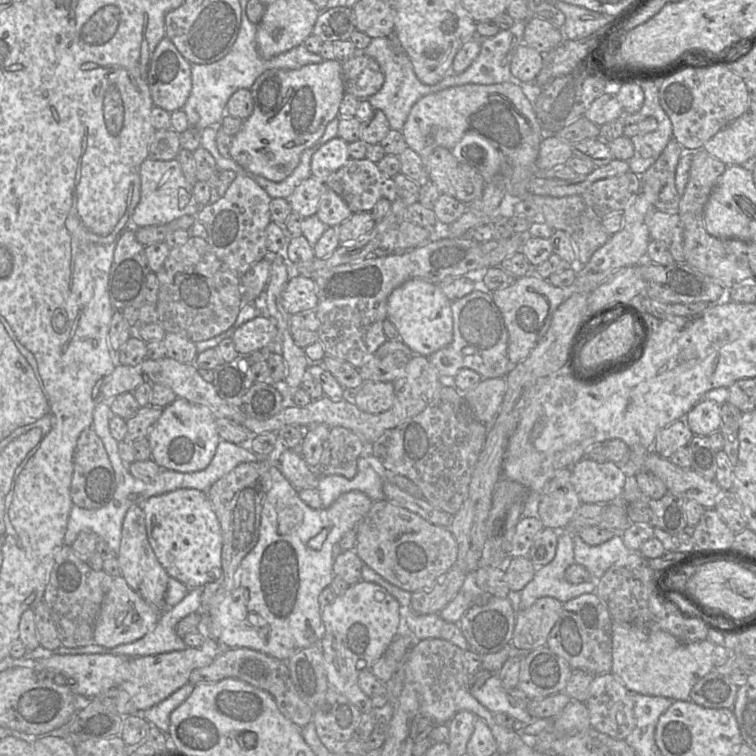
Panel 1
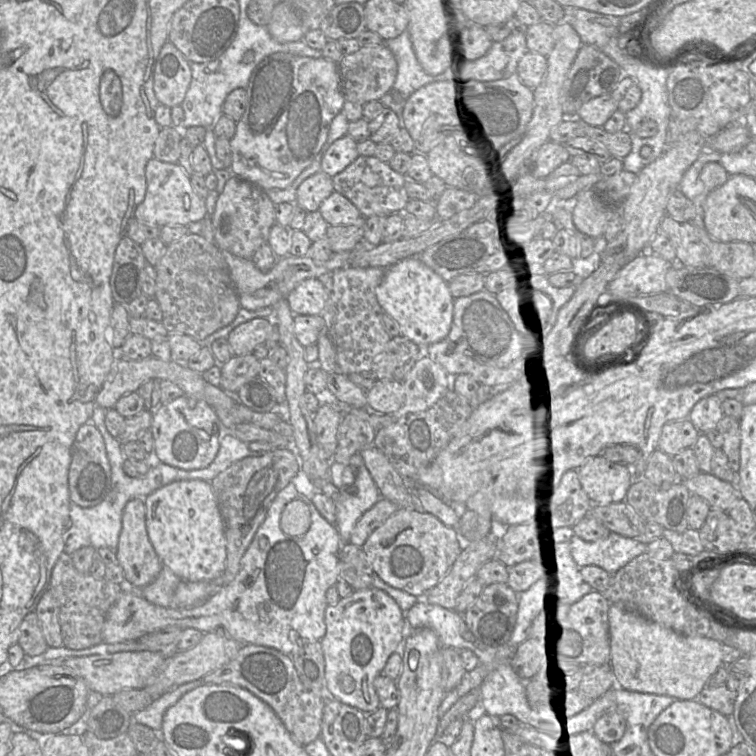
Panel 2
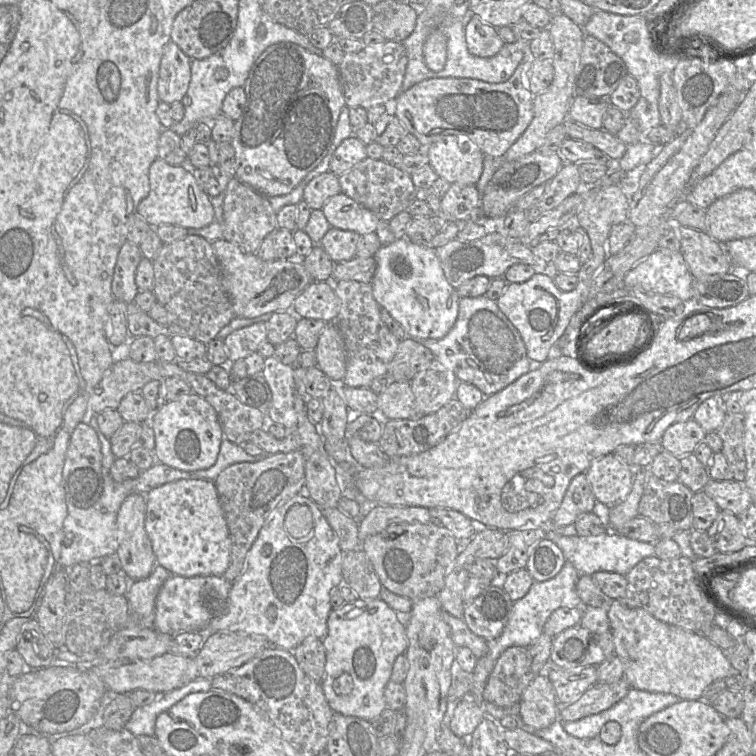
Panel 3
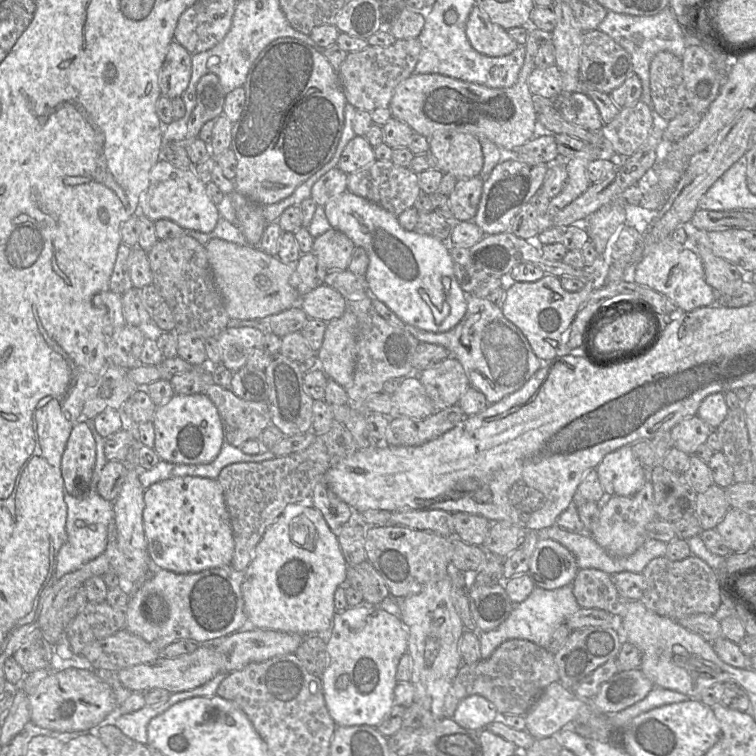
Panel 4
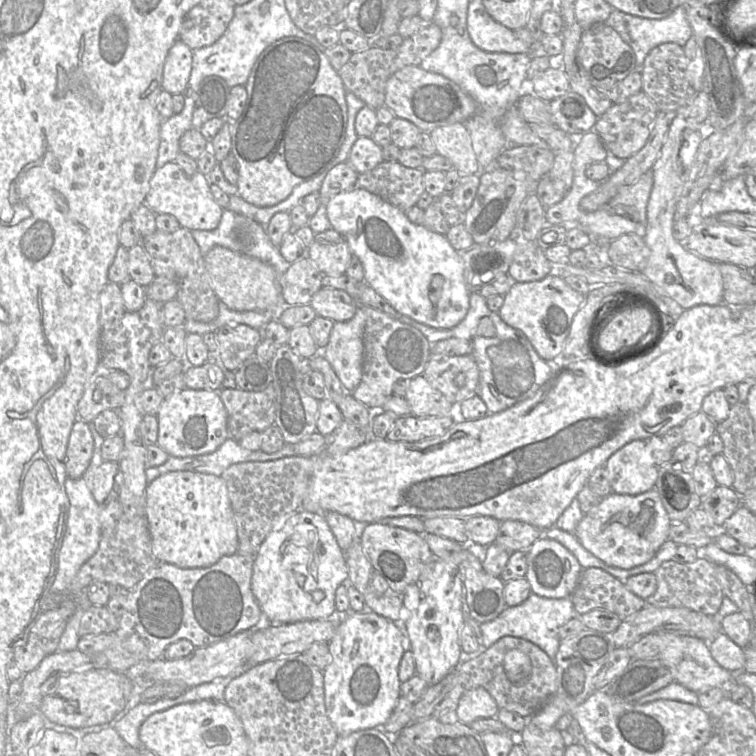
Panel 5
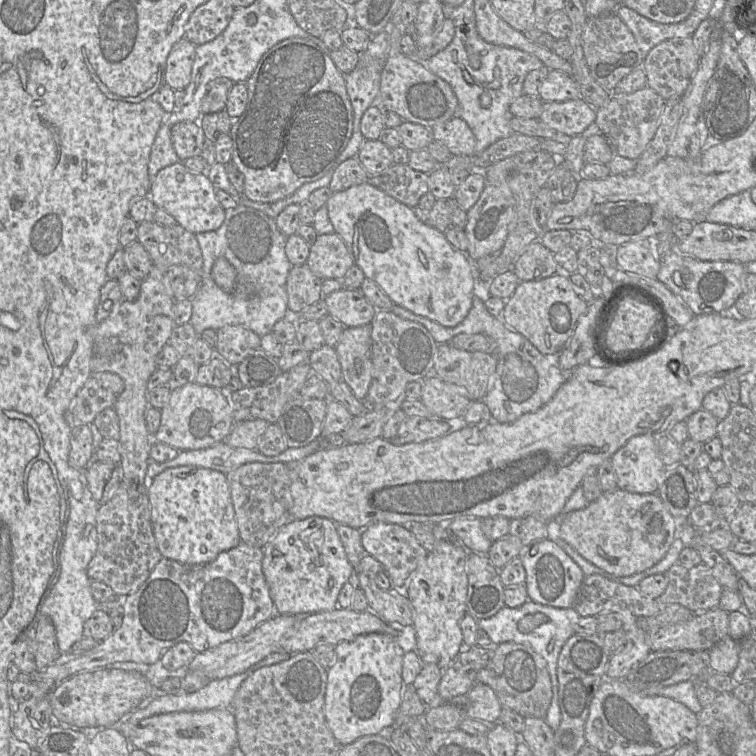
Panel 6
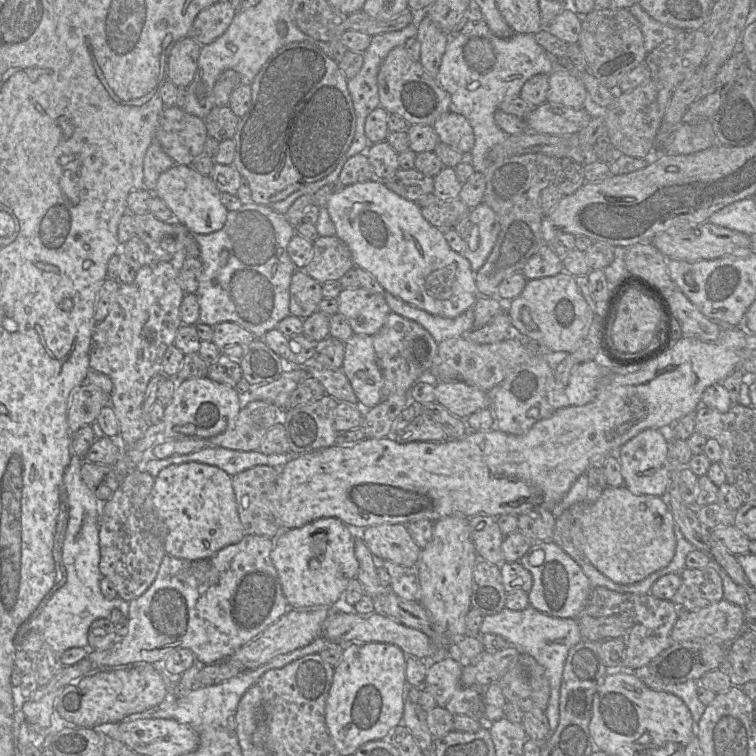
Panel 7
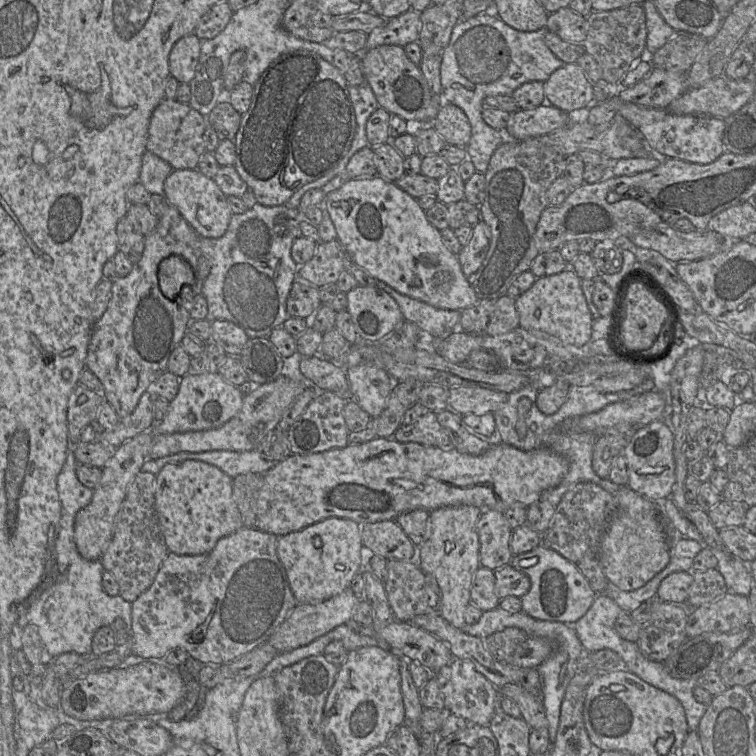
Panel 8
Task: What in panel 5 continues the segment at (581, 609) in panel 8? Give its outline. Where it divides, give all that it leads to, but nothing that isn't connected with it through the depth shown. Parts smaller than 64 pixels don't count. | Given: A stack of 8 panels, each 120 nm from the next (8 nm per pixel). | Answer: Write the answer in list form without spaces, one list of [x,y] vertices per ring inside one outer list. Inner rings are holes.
[[[544,536],[536,540],[528,550],[527,572],[525,578],[532,593],[545,598],[571,597],[583,568],[577,558],[561,543]]]

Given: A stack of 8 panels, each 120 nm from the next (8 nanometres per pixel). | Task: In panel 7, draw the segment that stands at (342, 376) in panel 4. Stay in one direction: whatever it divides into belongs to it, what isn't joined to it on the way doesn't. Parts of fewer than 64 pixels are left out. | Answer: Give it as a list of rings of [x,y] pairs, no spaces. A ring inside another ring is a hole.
[[[353,333],[345,341],[341,369],[363,409],[370,409],[381,402],[383,376],[378,366],[372,336]]]

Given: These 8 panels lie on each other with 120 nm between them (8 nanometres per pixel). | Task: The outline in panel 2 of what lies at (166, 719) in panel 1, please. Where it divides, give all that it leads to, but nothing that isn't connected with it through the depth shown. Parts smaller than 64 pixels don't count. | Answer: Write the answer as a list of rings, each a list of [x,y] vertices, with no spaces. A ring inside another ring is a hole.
[[[202,679],[195,680],[166,692],[158,699],[154,699],[152,703],[144,709],[134,713],[133,721],[146,725],[154,731],[160,731],[166,710],[173,706],[187,692],[202,685],[204,685]]]

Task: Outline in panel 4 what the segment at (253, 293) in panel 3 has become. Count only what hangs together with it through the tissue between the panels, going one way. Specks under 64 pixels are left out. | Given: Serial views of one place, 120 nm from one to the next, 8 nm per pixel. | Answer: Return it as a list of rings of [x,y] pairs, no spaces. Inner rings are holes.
[[[219,238],[211,239],[205,245],[205,250],[230,319],[264,318],[299,306],[301,296],[291,285],[295,264],[285,264],[259,247],[238,245]]]

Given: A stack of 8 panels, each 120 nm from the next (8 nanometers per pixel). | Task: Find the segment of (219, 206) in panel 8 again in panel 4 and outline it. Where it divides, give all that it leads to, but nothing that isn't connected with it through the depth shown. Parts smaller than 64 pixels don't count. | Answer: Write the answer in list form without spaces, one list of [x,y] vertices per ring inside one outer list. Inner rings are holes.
[[[158,160],[152,167],[149,186],[140,203],[139,213],[153,222],[169,219],[184,230],[209,233],[214,230],[220,218],[217,206],[211,201],[204,184],[196,175],[193,167],[179,169],[165,160]]]

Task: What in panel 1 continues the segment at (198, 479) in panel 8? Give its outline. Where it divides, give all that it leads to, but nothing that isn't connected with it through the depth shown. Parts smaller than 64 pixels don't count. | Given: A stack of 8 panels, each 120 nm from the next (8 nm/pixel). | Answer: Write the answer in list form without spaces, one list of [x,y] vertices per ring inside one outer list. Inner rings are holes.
[[[177,489],[142,504],[149,543],[168,575],[189,589],[203,588],[222,575],[221,527],[207,493]]]

